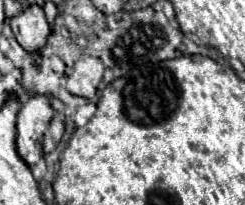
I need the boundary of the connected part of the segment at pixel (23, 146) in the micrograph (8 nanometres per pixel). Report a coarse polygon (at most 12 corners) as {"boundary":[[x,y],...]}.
{"boundary":[[49,96],[29,98],[17,114],[17,154],[27,166],[43,158],[53,118]]}

